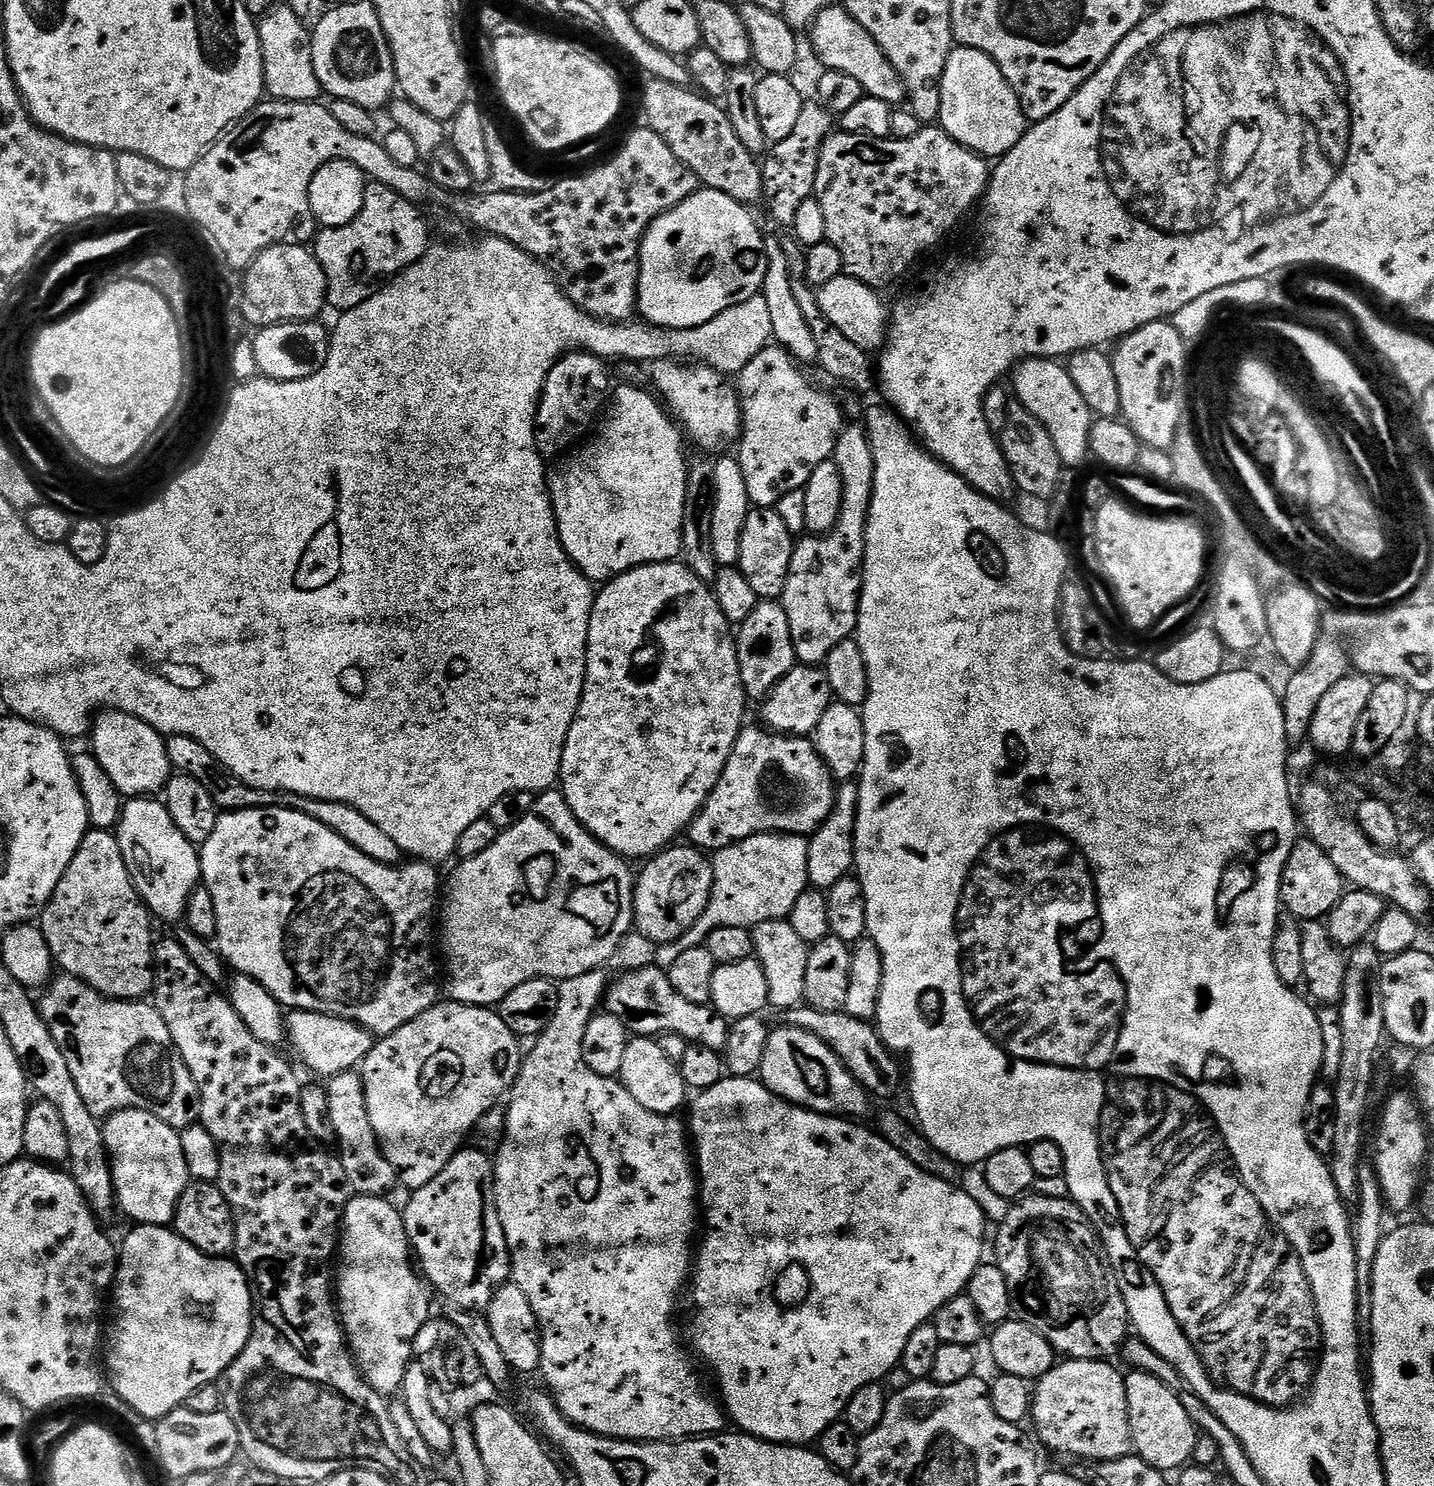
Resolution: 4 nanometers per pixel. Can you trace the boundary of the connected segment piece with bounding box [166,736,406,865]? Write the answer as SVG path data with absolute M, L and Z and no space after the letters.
M169 736L166 743L173 769L179 770L185 776L198 778L198 782L202 782L206 786L206 790L210 790L210 798L214 798L217 809L224 812L237 812L247 808L294 810L322 822L322 826L334 830L334 834L338 834L338 838L346 838L346 842L350 842L350 846L354 846L354 850L362 850L362 854L366 854L366 858L374 858L374 862L397 865L405 859L406 854L400 849L398 842L393 842L379 826L374 826L374 822L370 822L370 818L366 818L366 814L358 814L358 810L354 810L342 802L326 802L299 796L293 792L267 792L258 790L254 786L246 786L246 782L242 782L231 772L223 771L219 767L212 766L208 772L208 764L210 765L212 760L210 750L206 750L206 746L194 742L194 738Z

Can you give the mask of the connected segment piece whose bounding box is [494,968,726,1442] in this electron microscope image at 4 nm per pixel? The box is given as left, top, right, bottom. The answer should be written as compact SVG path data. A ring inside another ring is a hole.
M595 968L592 972L578 974L578 978L559 981L556 1017L533 1043L537 1044L529 1052L527 1049L520 1065L520 1075L516 1077L507 1097L506 1134L502 1146L494 1153L494 1195L498 1218L506 1234L508 1253L512 1255L510 1280L518 1286L518 1290L522 1290L522 1294L526 1294L526 1302L530 1302L530 1310L536 1315L536 1326L540 1334L538 1372L539 1375L544 1375L543 1387L571 1424L578 1425L586 1432L597 1432L599 1436L609 1436L615 1440L675 1442L689 1434L720 1434L726 1428L726 1413L721 1401L704 1389L704 1384L696 1373L697 1365L692 1365L684 1357L684 1348L680 1345L680 1336L672 1321L672 1315L676 1312L676 1299L689 1283L694 1267L692 1235L695 1232L697 1235L698 1232L698 1173L694 1167L685 1121L675 1115L654 1114L646 1110L646 1106L638 1106L638 1102L630 1098L619 1079L594 1074L594 1070L582 1062L582 1034L586 1034L586 1026L601 1007L602 997L610 983L610 976L606 973L604 968Z

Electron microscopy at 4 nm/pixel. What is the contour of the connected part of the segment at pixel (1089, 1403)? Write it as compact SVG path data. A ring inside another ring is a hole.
M1065 1359L1035 1381L1034 1391L1031 1393L1030 1420L1036 1423L1040 1440L1050 1451L1061 1452L1064 1456L1077 1456L1078 1459L1084 1460L1080 1462L1113 1460L1127 1456L1133 1451L1124 1376L1108 1364L1111 1363L1104 1360Z

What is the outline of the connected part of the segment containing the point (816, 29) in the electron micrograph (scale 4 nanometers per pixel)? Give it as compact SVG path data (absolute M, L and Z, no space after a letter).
M837 6L824 10L813 24L810 35L812 48L827 71L850 74L850 78L855 78L867 95L882 98L882 102L893 106L905 103L906 89L903 78L898 74L898 70L894 70L894 66L890 66L878 42L874 42L874 38L870 38L870 34L866 34L866 30L862 30L858 22L854 22L847 8Z

